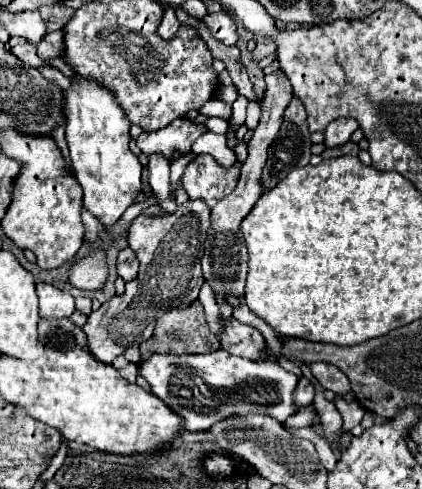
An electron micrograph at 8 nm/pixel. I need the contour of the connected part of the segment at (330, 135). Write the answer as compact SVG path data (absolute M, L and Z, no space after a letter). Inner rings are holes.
M334 119L324 131L324 145L326 147L340 147L350 141L350 135L358 129L358 121L354 119Z

